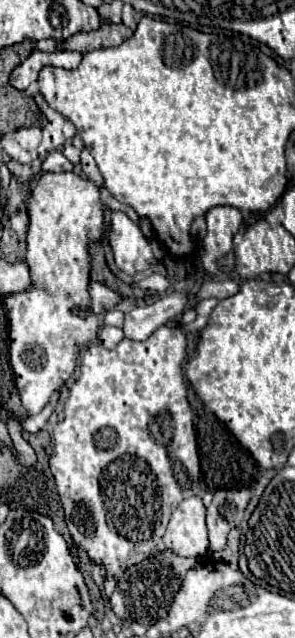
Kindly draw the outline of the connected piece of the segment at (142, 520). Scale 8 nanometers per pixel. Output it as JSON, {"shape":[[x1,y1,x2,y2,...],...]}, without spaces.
{"shape":[[160,326,144,342,124,338,112,350,90,344,82,358,80,378,64,402,64,420,54,428,50,470,60,488,58,494,68,530,74,542,86,550,96,564,102,562,110,574,124,568,128,560,148,556,162,540,172,510,200,490,196,434,182,378,186,344,186,336,178,326]]}

